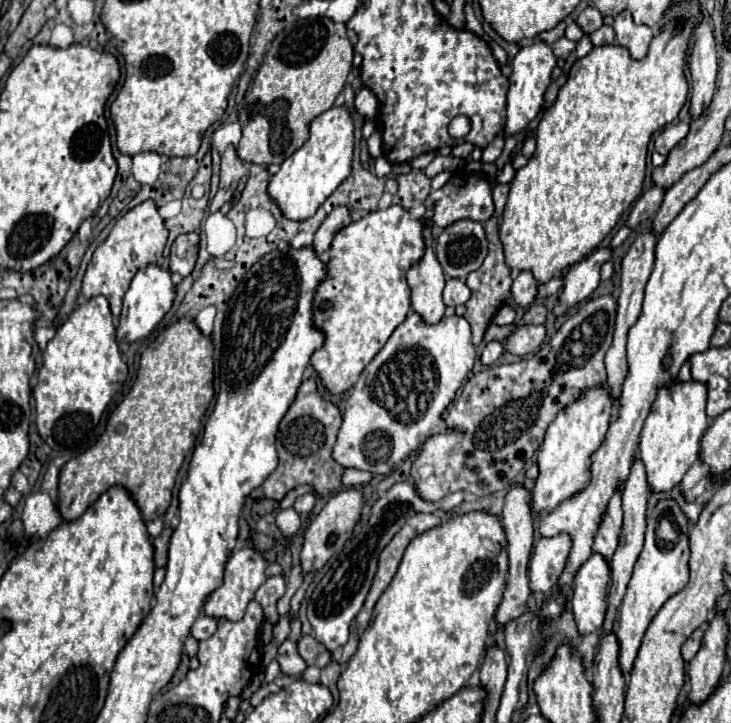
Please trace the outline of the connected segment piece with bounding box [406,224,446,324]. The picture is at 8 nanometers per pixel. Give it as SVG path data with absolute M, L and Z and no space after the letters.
M424 224L424 256L406 272L408 286L412 290L412 310L422 316L424 322L436 324L444 316L444 270L436 260L434 236L428 224Z

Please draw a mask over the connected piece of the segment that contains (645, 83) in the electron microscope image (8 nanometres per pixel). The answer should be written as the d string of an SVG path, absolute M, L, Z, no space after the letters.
M670 20L652 38L642 60L634 60L628 48L620 44L604 44L592 48L584 58L572 64L556 102L538 124L536 152L528 164L516 172L502 214L500 240L504 244L506 264L512 270L530 270L538 282L548 282L554 272L562 272L590 254L616 226L622 212L640 196L648 142L656 128L676 120L688 96L684 64L690 36L692 26Z

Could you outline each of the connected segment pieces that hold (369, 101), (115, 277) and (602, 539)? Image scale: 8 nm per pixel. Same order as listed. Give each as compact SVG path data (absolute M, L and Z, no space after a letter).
M360 88L354 98L354 108L360 116L364 116L366 120L372 120L376 118L376 112L378 112L378 100L368 88Z
M144 200L142 204L134 206L114 224L114 228L110 230L104 244L100 244L94 250L92 260L90 260L84 280L82 280L80 294L86 300L90 300L92 296L98 296L98 294L106 296L112 316L118 318L120 310L122 310L122 298L130 286L130 280L134 278L138 268L146 268L146 264L156 264L162 258L166 240L168 240L168 232L166 232L164 220L158 214L158 206L154 204L154 200Z
M620 490L614 492L606 508L606 516L602 516L602 524L598 526L598 532L594 534L594 552L600 552L606 560L612 558L618 546L618 538L620 538L620 528L622 528L620 496L622 496Z

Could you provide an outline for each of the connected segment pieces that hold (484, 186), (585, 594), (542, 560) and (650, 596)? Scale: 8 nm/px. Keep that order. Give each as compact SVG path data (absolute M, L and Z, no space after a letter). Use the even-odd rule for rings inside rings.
M454 172L452 180L446 182L440 190L432 190L428 198L424 200L426 208L432 208L432 228L434 234L440 234L448 224L470 218L478 222L486 222L494 214L494 202L492 202L492 188L488 180L482 174L468 174L468 172Z
M592 554L574 574L572 610L580 634L592 634L602 628L606 616L606 596L610 584L610 566L602 556Z
M552 536L540 538L528 568L530 590L538 594L550 594L558 582L558 576L566 568L566 560L570 556L570 536Z
M662 498L658 500L658 504L648 512L646 516L646 540L644 540L644 548L634 564L634 572L630 578L630 584L626 588L626 596L622 600L622 608L618 610L618 622L616 622L616 634L620 640L620 666L624 674L630 674L630 668L636 660L640 642L644 638L644 632L648 628L648 624L652 622L652 618L656 616L656 612L662 608L662 604L678 594L686 584L688 584L688 556L690 556L690 548L688 548L688 518L682 512L680 504L674 498ZM660 520L670 522L670 528L674 528L674 536L660 536L658 526Z

